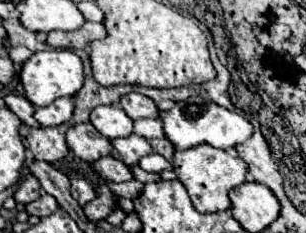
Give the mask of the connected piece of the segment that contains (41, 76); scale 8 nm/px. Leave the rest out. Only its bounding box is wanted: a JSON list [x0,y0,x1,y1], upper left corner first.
[21,49,83,107]

